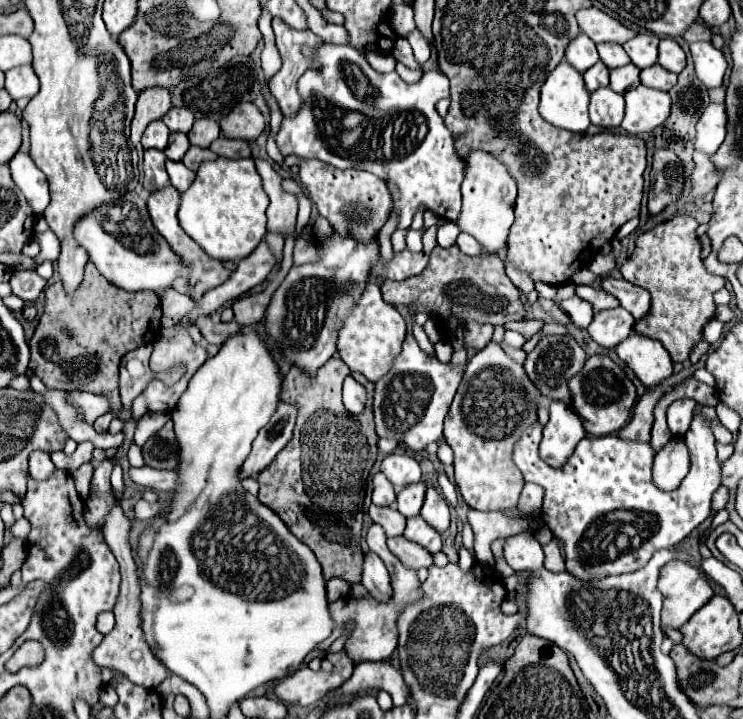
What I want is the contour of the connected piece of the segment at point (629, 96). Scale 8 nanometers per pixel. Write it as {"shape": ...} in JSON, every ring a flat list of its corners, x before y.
{"shape":[[639,85,625,93,625,101,627,107,625,107,625,119,621,127,629,135,653,131,655,127,663,125,669,117,669,109,671,109,669,93]]}

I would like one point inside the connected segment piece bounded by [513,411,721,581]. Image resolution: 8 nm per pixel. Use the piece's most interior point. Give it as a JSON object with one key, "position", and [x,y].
{"position":[606,479]}

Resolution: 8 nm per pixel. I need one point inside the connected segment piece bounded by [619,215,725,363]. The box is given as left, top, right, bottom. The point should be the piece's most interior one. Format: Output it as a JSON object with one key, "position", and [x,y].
{"position":[667,262]}

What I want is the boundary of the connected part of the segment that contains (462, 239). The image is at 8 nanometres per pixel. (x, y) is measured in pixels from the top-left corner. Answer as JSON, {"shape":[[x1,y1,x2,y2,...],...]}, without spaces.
{"shape":[[461,233,461,235,457,237,455,245,457,245,463,253,467,253,467,255,479,255,479,253,481,253,481,247,477,245,477,241,475,241,471,235,467,235,467,233]]}

